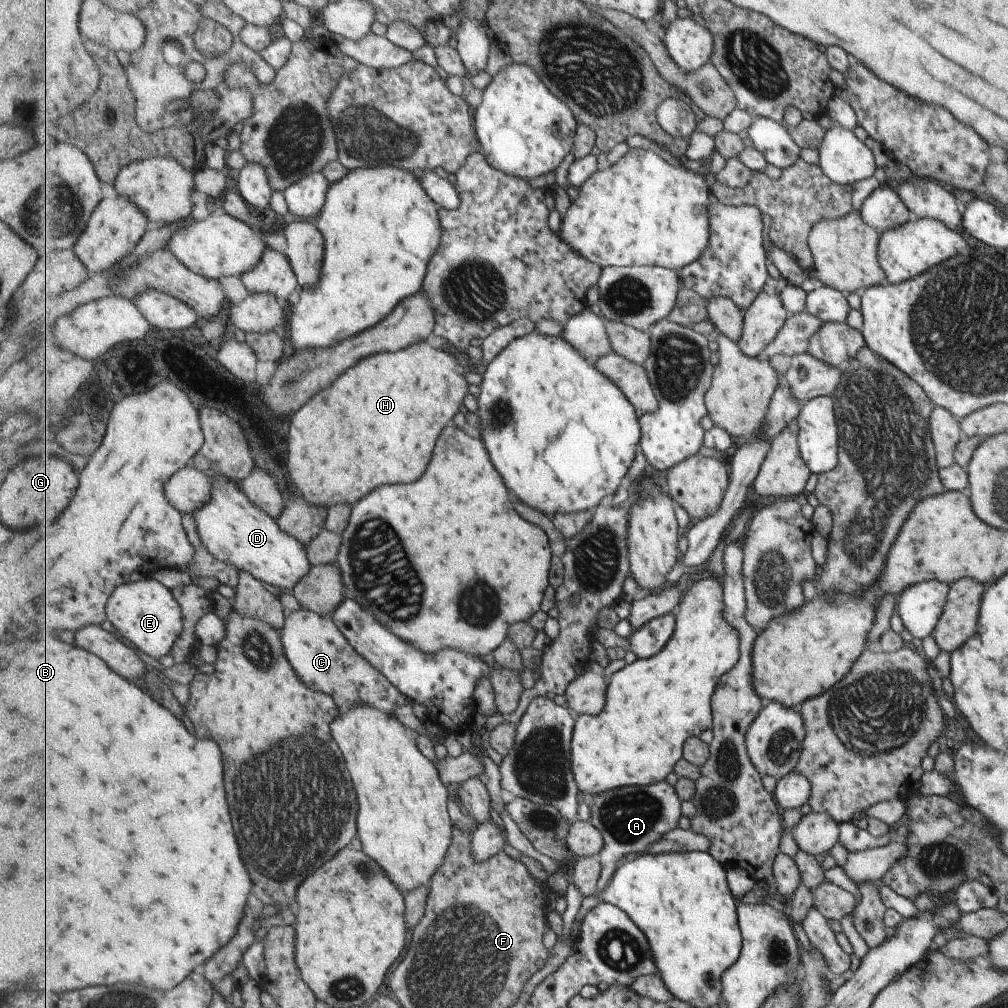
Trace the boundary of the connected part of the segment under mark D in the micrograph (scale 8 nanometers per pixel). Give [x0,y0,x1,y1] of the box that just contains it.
[192,476,313,590]

